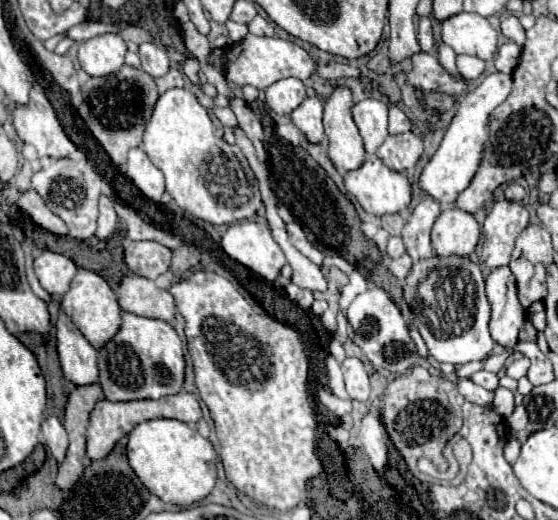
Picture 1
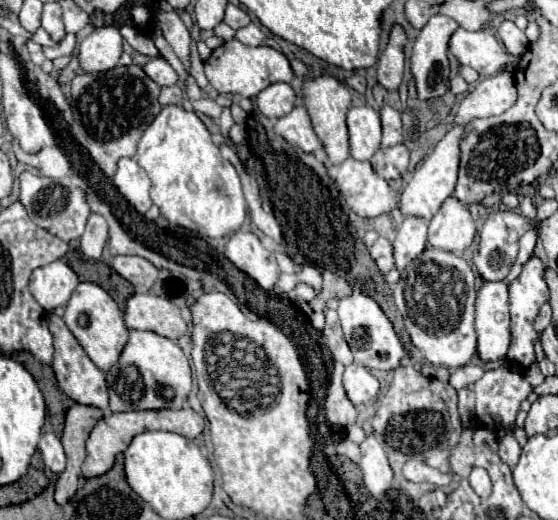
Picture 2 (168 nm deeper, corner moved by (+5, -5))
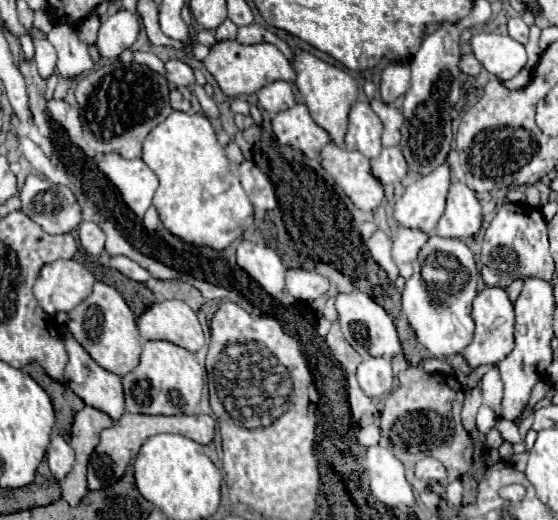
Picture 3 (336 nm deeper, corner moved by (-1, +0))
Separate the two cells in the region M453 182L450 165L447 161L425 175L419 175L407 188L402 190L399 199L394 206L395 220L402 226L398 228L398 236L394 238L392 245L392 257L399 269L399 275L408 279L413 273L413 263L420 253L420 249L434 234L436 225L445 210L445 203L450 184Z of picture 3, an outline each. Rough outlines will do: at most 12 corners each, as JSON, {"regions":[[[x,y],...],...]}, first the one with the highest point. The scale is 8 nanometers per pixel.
{"regions":[[[447,161],[419,175],[394,206],[404,227],[434,234],[453,182]],[[402,226],[392,245],[399,275],[408,279],[430,234]]]}

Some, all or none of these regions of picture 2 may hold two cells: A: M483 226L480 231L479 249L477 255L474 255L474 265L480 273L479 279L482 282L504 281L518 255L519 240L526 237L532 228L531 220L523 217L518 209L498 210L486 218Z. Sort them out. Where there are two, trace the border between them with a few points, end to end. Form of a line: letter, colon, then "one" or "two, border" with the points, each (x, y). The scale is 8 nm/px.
A: one

